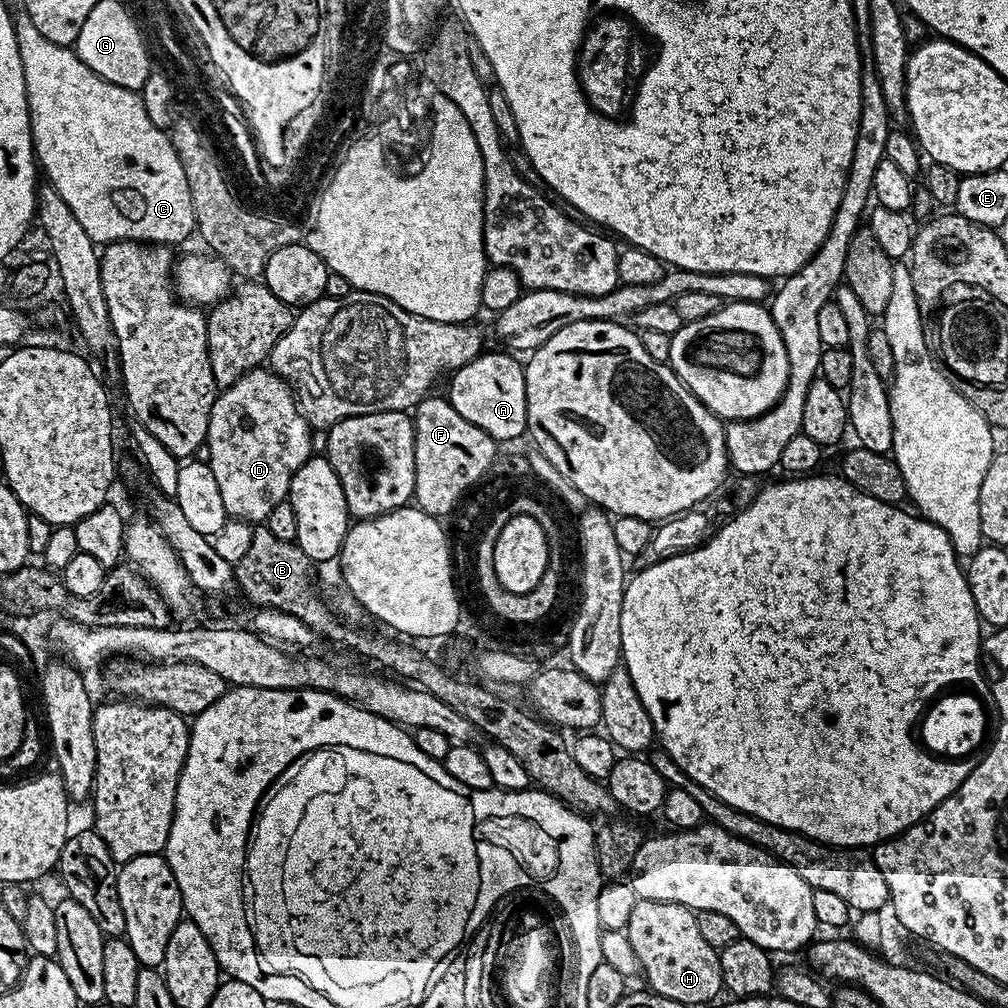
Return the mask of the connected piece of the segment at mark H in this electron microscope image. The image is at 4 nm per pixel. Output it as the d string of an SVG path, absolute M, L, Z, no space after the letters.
M637 899L626 931L651 991L686 1006L708 1004L716 995L721 995L724 983L720 953L702 939L693 909L674 902Z

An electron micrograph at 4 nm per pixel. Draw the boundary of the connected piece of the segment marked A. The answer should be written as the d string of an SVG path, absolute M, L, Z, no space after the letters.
M485 350L466 366L451 373L452 385L446 391L446 398L478 430L486 430L497 442L516 440L525 435L528 426L528 403L526 402L526 382L524 364L507 351Z

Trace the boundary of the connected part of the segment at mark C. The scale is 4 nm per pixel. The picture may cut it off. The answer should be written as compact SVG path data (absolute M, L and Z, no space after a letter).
M17 11L14 23L24 67L36 159L39 167L48 171L47 183L62 194L66 206L74 210L86 234L90 234L90 238L100 246L113 240L177 246L188 235L193 235L196 232L196 215L182 162L178 162L171 135L150 122L150 114L146 114L146 106L139 95L131 88L114 86L103 80L98 73L90 70L90 66L80 61L71 47L42 38L38 26L30 22L28 12Z

